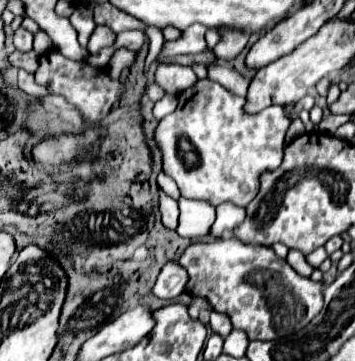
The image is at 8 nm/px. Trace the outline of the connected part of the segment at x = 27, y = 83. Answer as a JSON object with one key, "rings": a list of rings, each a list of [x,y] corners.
{"rings":[[[19,70],[19,88],[21,88],[25,94],[33,96],[33,98],[43,98],[43,96],[49,94],[49,90],[47,90],[45,86],[37,84],[35,78],[33,78],[33,74],[29,74],[29,72],[25,72],[25,70]]]}

